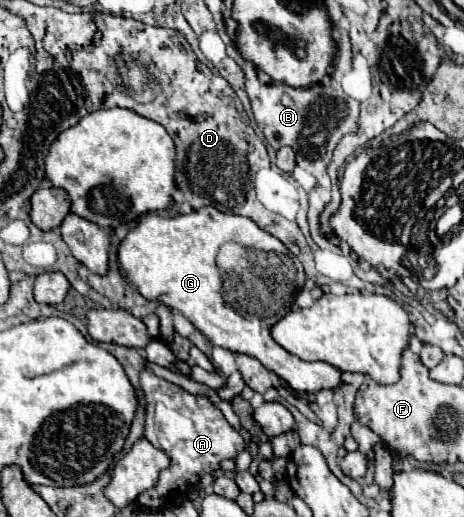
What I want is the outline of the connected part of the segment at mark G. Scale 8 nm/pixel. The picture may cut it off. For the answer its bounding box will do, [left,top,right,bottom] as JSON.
[118,207,342,393]

